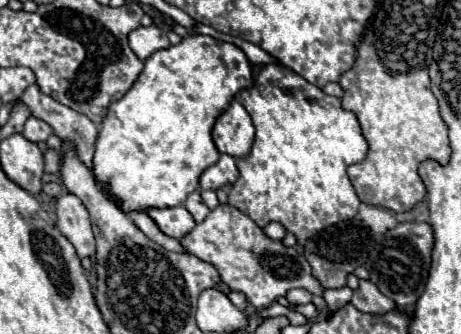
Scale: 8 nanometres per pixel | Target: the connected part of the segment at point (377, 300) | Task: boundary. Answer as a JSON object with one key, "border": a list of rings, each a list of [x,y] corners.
{"border":[[[360,281],[360,287],[352,295],[352,305],[370,315],[384,315],[396,309],[396,303],[390,297],[382,295],[378,287],[370,281]]]}

